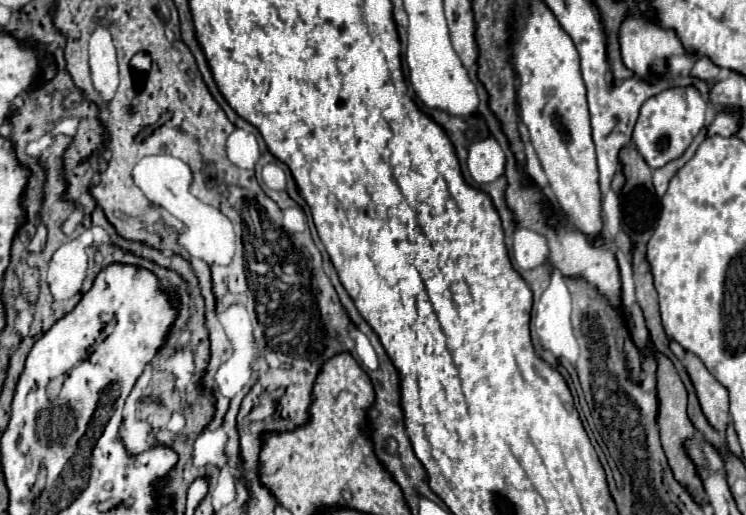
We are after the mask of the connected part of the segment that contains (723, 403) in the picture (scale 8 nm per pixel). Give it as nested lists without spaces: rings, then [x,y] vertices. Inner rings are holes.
[[[685,354],[685,368],[687,374],[697,390],[699,404],[703,408],[705,418],[717,432],[725,432],[729,424],[729,394],[727,388],[721,386],[709,370],[701,364],[701,360],[693,354]]]

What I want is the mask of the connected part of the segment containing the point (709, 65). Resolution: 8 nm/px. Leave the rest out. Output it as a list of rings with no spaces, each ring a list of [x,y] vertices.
[[[703,56],[701,60],[697,60],[695,62],[695,66],[693,66],[693,70],[691,70],[691,76],[693,78],[699,78],[699,80],[703,80],[703,82],[713,82],[715,78],[717,78],[717,74],[719,74],[719,66],[717,64],[713,64],[713,60],[709,60],[709,56]]]

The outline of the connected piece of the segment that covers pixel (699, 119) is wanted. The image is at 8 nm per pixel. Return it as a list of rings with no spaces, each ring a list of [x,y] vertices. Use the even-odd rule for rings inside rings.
[[[691,86],[665,90],[643,104],[637,126],[633,130],[633,142],[653,170],[669,164],[671,160],[677,160],[687,150],[687,146],[705,126],[705,108],[707,102]]]

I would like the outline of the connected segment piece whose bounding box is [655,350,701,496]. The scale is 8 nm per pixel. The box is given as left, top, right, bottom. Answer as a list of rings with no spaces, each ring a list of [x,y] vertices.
[[[655,350],[655,354],[657,354],[657,360],[659,360],[659,370],[657,370],[659,414],[657,414],[657,424],[659,424],[659,430],[661,430],[661,444],[663,444],[663,450],[665,450],[665,454],[667,454],[667,462],[669,462],[669,466],[671,466],[671,470],[673,470],[675,480],[677,480],[689,494],[699,496],[699,494],[701,494],[701,490],[699,490],[701,480],[699,480],[699,476],[695,474],[695,468],[693,468],[691,460],[685,456],[685,450],[683,450],[683,440],[687,440],[687,438],[691,438],[691,436],[695,434],[695,428],[693,428],[693,424],[689,422],[687,412],[685,412],[685,410],[687,410],[687,390],[685,390],[685,386],[683,386],[679,374],[677,374],[673,362],[671,362],[667,356],[659,354],[657,350]]]

